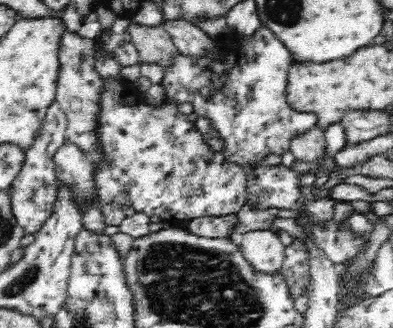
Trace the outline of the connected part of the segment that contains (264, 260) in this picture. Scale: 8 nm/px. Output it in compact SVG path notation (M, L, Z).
M269 229L251 230L237 238L244 257L255 270L273 274L283 266L285 247L277 232Z

